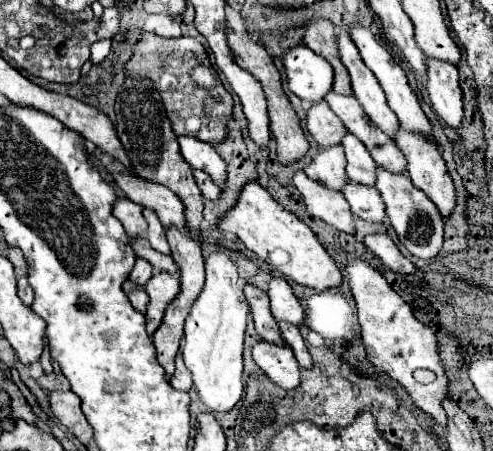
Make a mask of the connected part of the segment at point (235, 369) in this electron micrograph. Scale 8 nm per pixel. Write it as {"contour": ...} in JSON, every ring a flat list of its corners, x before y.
{"contour":[[216,250,206,258,206,284,194,302,184,326,184,364,192,372,194,388,202,404,212,414,230,412,242,396,242,348,248,318,248,302,242,294,236,262,224,252]]}

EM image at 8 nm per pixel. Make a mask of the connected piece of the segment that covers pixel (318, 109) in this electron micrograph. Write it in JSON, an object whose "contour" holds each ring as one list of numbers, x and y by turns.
{"contour":[[316,102,306,110,306,128,320,148,340,144,340,136,346,132,344,124,334,116,326,102]]}

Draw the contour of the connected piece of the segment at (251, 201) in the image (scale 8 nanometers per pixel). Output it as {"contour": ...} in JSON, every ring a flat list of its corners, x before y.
{"contour":[[250,180,242,186,236,204,224,216,218,218,218,230,224,234,232,232,272,270,284,274,296,284,326,290,342,282,338,266,318,242,316,234,296,214,282,208,256,180]]}

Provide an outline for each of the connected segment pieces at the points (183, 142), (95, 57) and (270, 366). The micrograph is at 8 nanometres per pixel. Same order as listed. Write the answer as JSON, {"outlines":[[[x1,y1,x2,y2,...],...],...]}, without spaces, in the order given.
{"outlines":[[[178,136,178,144,180,144,180,152,184,156,184,160,192,166,192,168,200,168,204,172,208,172,212,176,212,180,222,188,224,180,226,180,226,164,224,160,216,154,214,146,202,140,196,140,192,136]],[[102,38,102,40,98,40,98,42,92,44,92,56,90,56,90,58,92,58,94,64,102,62,102,60,108,56,108,52,110,52,110,44,112,44,110,38]],[[258,340,252,348,252,358,280,388,292,390,296,384,300,384,300,366,286,344,278,346,266,340]]]}

